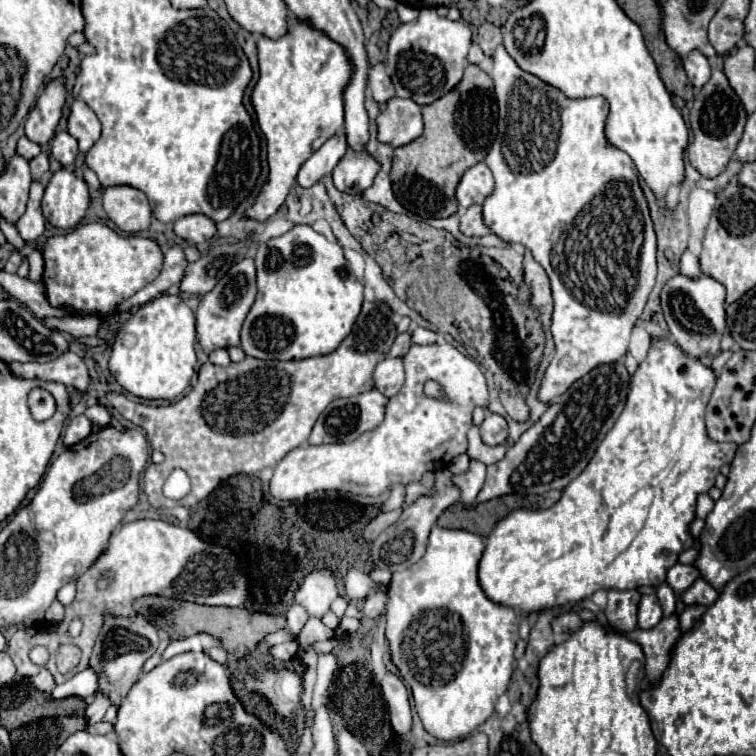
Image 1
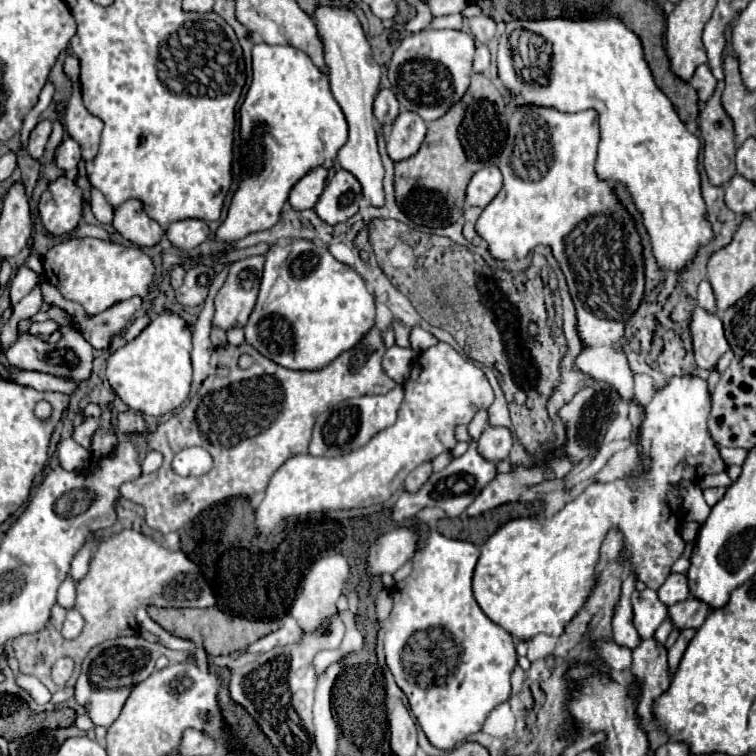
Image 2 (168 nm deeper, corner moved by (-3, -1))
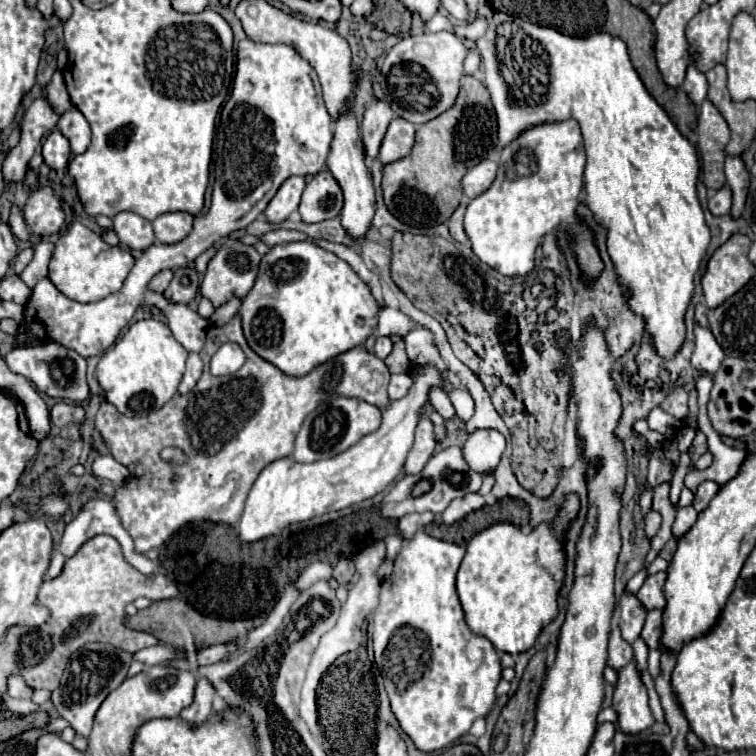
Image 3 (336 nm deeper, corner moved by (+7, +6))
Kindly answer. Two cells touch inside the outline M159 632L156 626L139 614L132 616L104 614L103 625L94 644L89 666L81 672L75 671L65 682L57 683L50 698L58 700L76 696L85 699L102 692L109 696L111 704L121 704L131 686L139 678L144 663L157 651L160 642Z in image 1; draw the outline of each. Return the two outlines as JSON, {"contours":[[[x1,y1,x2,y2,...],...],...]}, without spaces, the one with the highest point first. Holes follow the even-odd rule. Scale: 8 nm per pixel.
{"contours":[[[104,614,103,625,94,644,89,666,98,672,100,692,109,696,111,704,121,704,131,686,139,678,144,663,157,651,160,642,159,632,156,626,139,614]],[[87,666,81,672,74,672,65,682,57,683,55,689,52,690,50,698,64,699,65,697,91,697,100,692,99,674,95,672,94,667]]]}

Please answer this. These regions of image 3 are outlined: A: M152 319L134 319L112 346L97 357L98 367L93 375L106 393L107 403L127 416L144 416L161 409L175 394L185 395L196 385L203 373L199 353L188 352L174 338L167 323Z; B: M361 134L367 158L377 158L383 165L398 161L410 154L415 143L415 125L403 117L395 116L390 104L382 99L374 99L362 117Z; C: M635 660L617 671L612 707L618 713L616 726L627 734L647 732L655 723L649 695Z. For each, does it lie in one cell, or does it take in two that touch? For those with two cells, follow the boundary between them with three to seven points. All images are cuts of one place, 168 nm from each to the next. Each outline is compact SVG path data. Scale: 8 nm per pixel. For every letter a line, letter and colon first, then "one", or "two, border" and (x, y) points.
A: two, border (189, 352), (178, 383), (177, 393)
B: two, border (394, 115), (385, 130), (376, 155), (377, 157)
C: one

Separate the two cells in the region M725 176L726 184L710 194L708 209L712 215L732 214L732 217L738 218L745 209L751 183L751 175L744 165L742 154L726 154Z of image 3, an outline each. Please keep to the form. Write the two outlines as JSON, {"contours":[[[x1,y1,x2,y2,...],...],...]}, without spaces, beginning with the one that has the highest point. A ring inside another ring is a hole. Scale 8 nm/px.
{"contours":[[[726,154,725,158,725,176,726,184,732,191,733,204,731,214,732,217,738,218,742,216,745,209,745,203,749,186,751,183,751,175,744,165,743,155]],[[725,184,721,189,712,191,709,196,708,209,712,215,728,215,731,214,732,204,732,191,730,191,728,184]]]}

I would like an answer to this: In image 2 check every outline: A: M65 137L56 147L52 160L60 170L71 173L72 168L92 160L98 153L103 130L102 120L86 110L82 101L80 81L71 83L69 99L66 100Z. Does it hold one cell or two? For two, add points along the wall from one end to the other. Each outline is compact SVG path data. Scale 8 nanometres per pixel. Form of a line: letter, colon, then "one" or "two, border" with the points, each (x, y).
A: two, border (66, 134), (79, 146), (82, 161)

